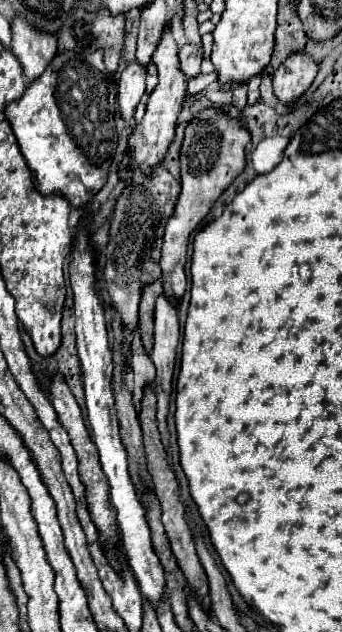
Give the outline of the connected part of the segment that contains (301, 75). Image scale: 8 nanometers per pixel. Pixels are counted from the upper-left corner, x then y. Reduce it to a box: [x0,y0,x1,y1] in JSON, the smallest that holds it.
[274,52,318,106]

